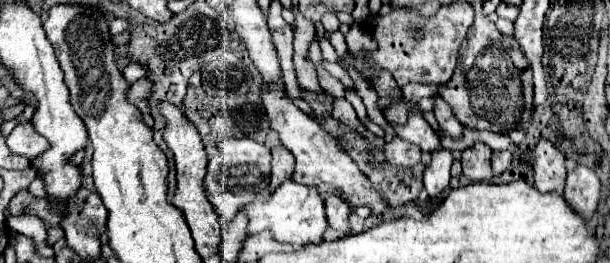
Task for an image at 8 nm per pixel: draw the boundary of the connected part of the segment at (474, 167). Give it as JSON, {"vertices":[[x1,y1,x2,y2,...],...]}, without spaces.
{"vertices":[[482,142,466,148,462,152,462,158,460,158,462,166,464,166,462,174,474,182,488,182,492,178,490,154,492,154,492,150]]}

